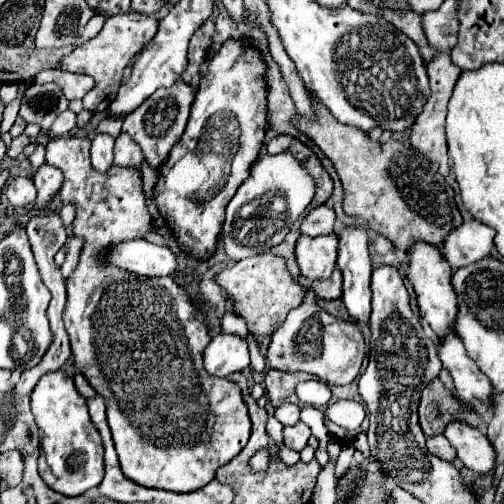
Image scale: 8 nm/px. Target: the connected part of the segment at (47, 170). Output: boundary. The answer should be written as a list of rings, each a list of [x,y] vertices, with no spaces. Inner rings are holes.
[[[43,162],[43,166],[33,176],[33,182],[35,182],[35,188],[37,188],[35,206],[37,208],[45,208],[51,202],[51,198],[59,192],[63,176],[55,166]]]

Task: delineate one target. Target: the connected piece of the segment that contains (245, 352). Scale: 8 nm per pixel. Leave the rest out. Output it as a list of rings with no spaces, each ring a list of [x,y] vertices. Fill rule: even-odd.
[[[217,334],[203,354],[205,370],[213,376],[231,376],[249,366],[249,348],[241,336]]]

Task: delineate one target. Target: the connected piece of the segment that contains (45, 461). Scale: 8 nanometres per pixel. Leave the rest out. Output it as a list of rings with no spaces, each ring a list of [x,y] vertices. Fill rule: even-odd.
[[[61,370],[43,376],[31,394],[31,412],[39,426],[39,474],[45,484],[65,496],[79,496],[85,490],[95,488],[105,472],[103,444],[89,418],[87,400],[77,392],[73,378]]]

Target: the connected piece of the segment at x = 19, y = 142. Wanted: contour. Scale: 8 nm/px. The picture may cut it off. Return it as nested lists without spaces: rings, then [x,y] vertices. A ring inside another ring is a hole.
[[[21,134],[21,136],[13,138],[13,142],[11,142],[9,150],[7,150],[7,156],[9,156],[9,158],[17,158],[17,156],[23,152],[23,148],[29,144],[29,142],[31,142],[31,140],[29,140],[25,134]]]

